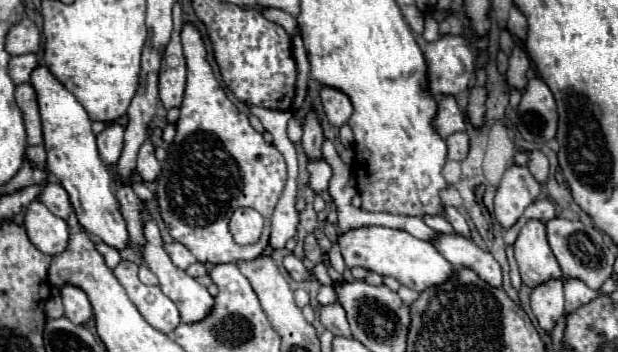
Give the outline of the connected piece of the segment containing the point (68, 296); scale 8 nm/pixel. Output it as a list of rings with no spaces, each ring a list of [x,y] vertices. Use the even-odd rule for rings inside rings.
[[[65,284],[61,288],[61,298],[63,298],[63,306],[65,306],[65,316],[71,322],[85,324],[91,320],[91,302],[81,288]]]

